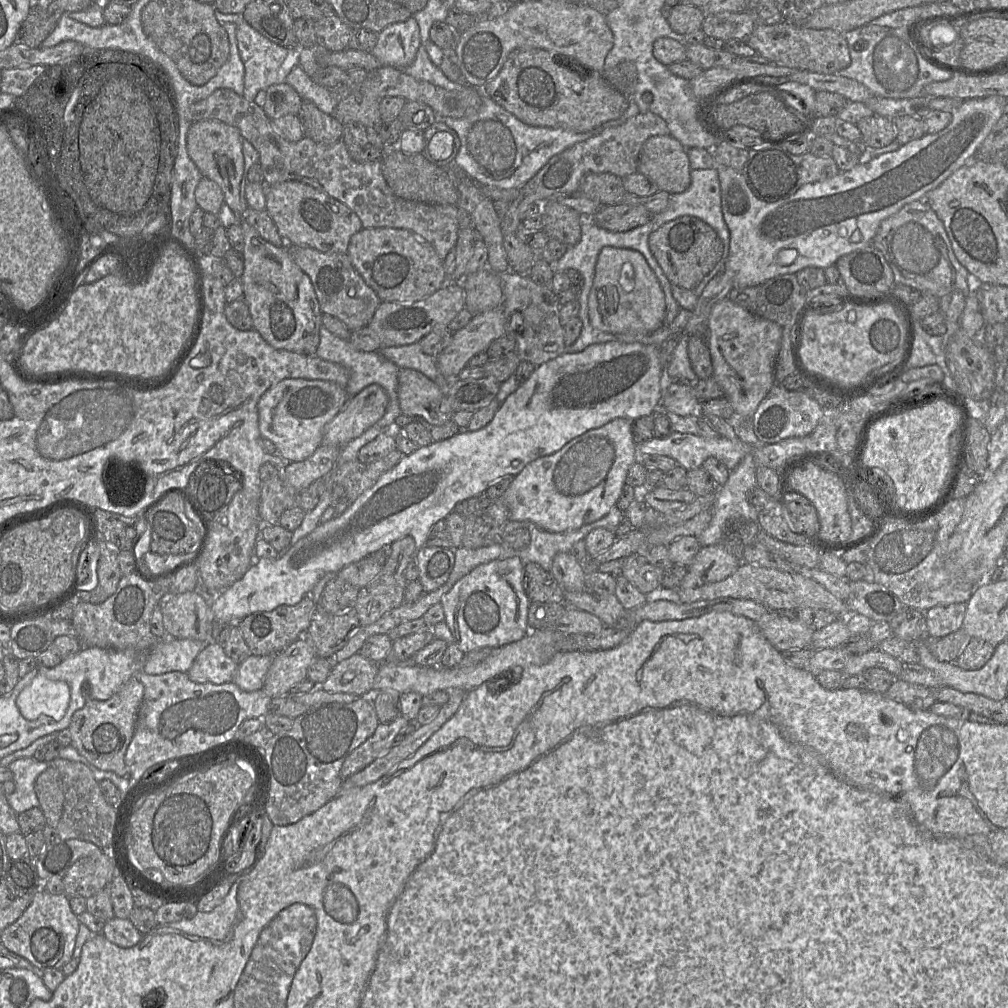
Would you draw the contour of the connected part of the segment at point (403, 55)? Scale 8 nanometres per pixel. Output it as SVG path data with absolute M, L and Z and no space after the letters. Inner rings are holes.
M412 16L405 22L383 29L371 54L381 66L404 69L414 62L420 46L419 26Z

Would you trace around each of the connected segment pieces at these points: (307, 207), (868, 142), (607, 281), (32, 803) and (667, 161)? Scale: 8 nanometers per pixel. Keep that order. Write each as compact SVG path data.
M300 181L266 185L266 210L287 244L306 246L323 253L347 254L351 237L363 228L359 217L346 205Z
M874 114L856 123L861 132L861 140L867 147L881 148L896 139L894 119Z
M604 247L596 262L588 308L591 325L600 331L648 333L663 325L666 301L658 278L640 252Z
M34 757L19 758L10 763L8 768L13 774L15 790L6 795L6 800L16 814L40 806L34 788L35 781L48 767L49 762Z
M671 135L652 136L643 144L638 172L655 183L659 190L669 194L686 191L691 185L691 170L687 149Z

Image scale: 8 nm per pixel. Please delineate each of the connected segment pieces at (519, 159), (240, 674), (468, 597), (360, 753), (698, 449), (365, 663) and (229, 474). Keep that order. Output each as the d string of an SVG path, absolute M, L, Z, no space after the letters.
M483 94L479 110L468 117L438 117L459 137L460 148L454 166L478 185L520 189L556 154L602 131L573 132L562 128L534 127L517 119L488 95Z
M250 655L238 665L232 682L246 692L263 689L266 674L274 656Z
M518 557L494 560L475 567L442 597L445 621L463 653L485 647L499 648L522 639L529 631L527 615L530 599L525 591L524 563Z
M402 715L390 723L379 723L374 734L345 759L341 767L342 780L346 780L378 757L385 755L394 746L397 734L411 724L413 723Z
M673 432L664 439L652 438L646 442L637 445L637 450L643 455L662 455L673 458L678 465L687 471L702 467L703 462L709 457L715 457L721 461L729 470L735 469L740 461L748 453L752 453L755 446L750 446L742 442L738 437L736 439L727 439L719 436L717 438L708 438L689 433Z
M357 653L336 664L320 687L329 693L371 697L378 668L379 664Z
M204 460L189 477L187 493L208 522L242 489L242 474L222 460Z

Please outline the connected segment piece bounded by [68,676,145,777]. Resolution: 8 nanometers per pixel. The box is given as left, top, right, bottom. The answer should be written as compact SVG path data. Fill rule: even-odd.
M133 676L110 699L87 701L82 709L73 714L68 727L71 745L98 769L129 777L125 753L134 735L144 688L138 677Z

